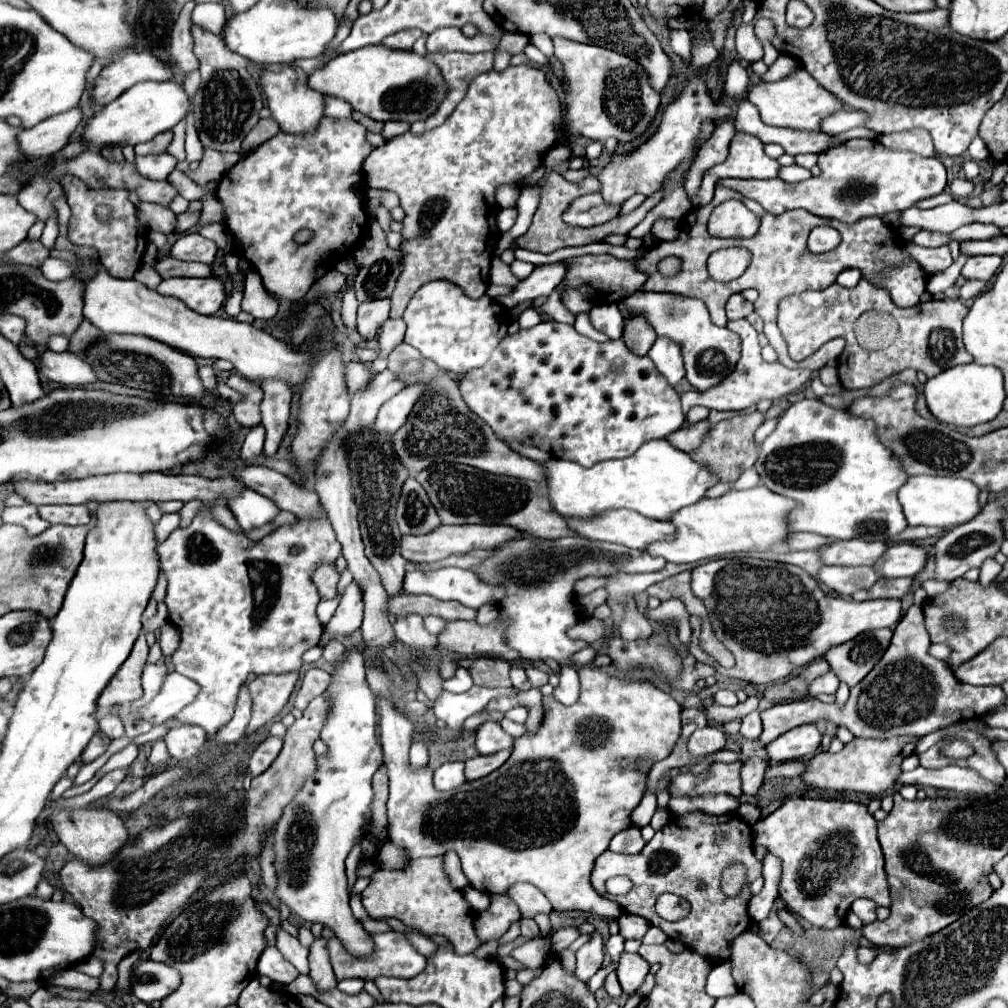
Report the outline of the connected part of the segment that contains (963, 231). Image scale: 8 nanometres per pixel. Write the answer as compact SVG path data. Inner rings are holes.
M974 222L974 224L966 224L962 228L958 228L952 238L956 238L956 241L962 241L961 238L966 238L964 240L985 240L987 238L1002 236L1004 232L998 228L998 226L992 226L992 224L982 224L982 222Z

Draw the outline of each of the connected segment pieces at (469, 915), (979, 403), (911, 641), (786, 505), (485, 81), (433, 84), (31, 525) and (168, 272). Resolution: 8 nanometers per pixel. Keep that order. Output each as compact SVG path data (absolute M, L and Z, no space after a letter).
M442 856L418 858L412 860L410 866L398 870L376 870L362 892L362 906L374 920L396 918L424 936L444 936L454 944L458 954L474 952L484 944L474 930L476 912L468 906L464 894L450 884Z
M962 364L948 368L940 372L934 378L928 378L924 384L924 396L928 410L932 416L944 424L952 426L976 426L990 422L998 416L1002 410L1002 402L1006 398L1004 384L1002 384L1002 374L996 366L980 366L980 364Z
M910 606L910 610L898 622L892 642L880 662L856 688L850 688L850 698L844 708L822 704L820 700L812 698L774 704L762 712L764 728L758 740L760 746L768 746L780 734L792 730L792 726L814 722L822 716L838 726L846 726L858 738L892 738L902 734L926 736L954 722L988 714L988 710L1000 706L1006 700L1000 686L970 686L958 682L952 674L952 668L944 660L932 658L928 648L930 638L924 630L922 608Z
M754 486L750 490L730 490L720 498L702 498L700 502L686 506L670 516L676 526L672 540L652 542L644 548L650 556L662 556L674 564L688 564L718 558L732 552L764 552L774 542L782 542L788 534L786 514L796 502L770 492L764 486Z
M508 66L504 72L490 70L488 74L476 76L466 96L458 102L456 110L438 128L422 134L404 132L384 146L378 146L364 160L364 176L368 188L384 188L398 192L400 206L406 212L402 220L402 272L390 296L389 317L401 318L412 298L412 294L426 282L448 280L464 290L468 298L482 298L488 288L490 256L500 238L496 216L498 204L494 190L500 184L520 184L544 158L544 154L556 142L556 120L562 116L562 104L542 70L530 66Z
M380 44L332 58L326 66L316 68L308 76L308 86L324 96L346 100L356 112L380 122L406 120L412 124L418 118L428 118L428 114L440 104L440 98L444 98L440 70L436 70L426 56L418 56L410 50L388 50Z
M32 504L6 508L6 510L2 512L2 520L8 522L8 524L18 524L18 526L22 526L30 538L42 534L42 532L50 526L46 520L40 518L36 506L32 506Z
M164 256L156 262L156 272L166 278L166 276L212 276L212 266L202 264L202 262L182 262L172 256Z

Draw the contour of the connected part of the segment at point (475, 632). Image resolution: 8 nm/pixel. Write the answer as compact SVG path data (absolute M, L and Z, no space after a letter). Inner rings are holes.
M474 620L470 622L448 622L446 628L438 634L438 648L440 648L440 674L444 680L452 678L458 670L458 660L470 658L470 656L492 656L492 658L504 658L504 660L518 660L514 650L508 650L504 646L504 630L492 622L490 626L478 626Z

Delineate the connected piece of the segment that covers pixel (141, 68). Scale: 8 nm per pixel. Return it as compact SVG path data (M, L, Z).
M132 52L110 62L102 68L100 76L94 82L94 102L100 106L110 104L122 92L132 88L138 82L146 80L170 80L172 68L148 52Z

